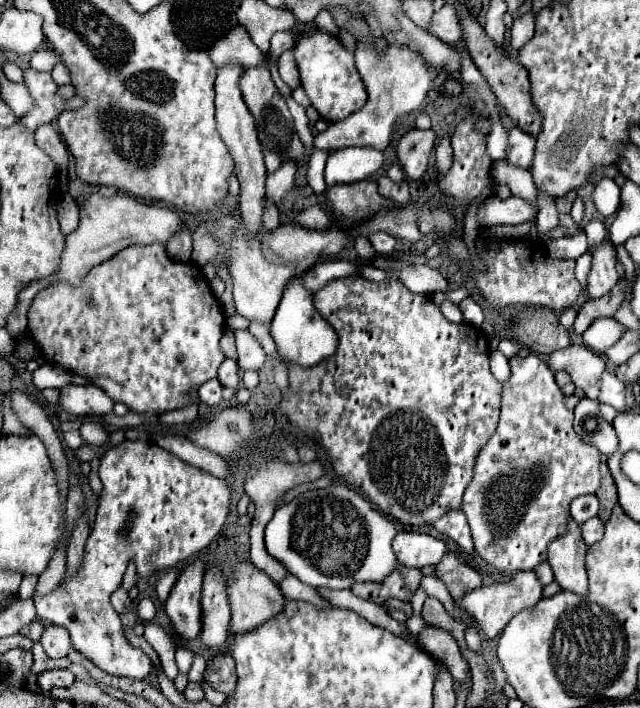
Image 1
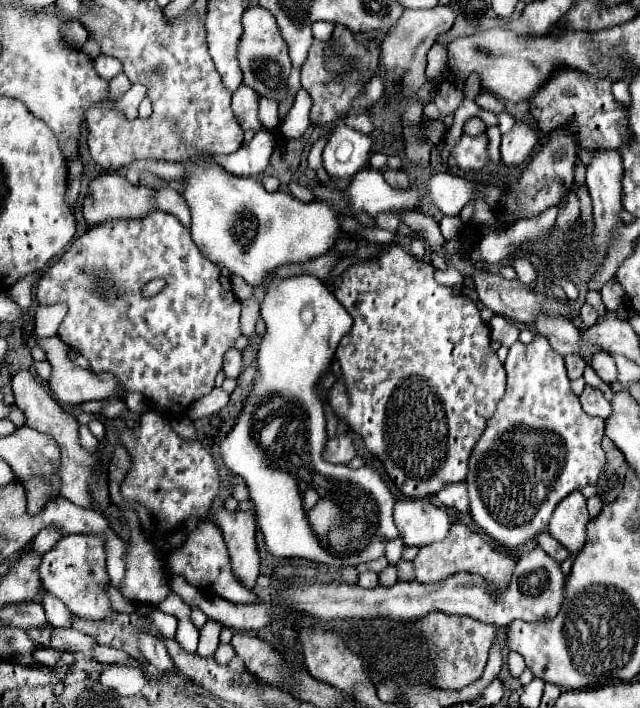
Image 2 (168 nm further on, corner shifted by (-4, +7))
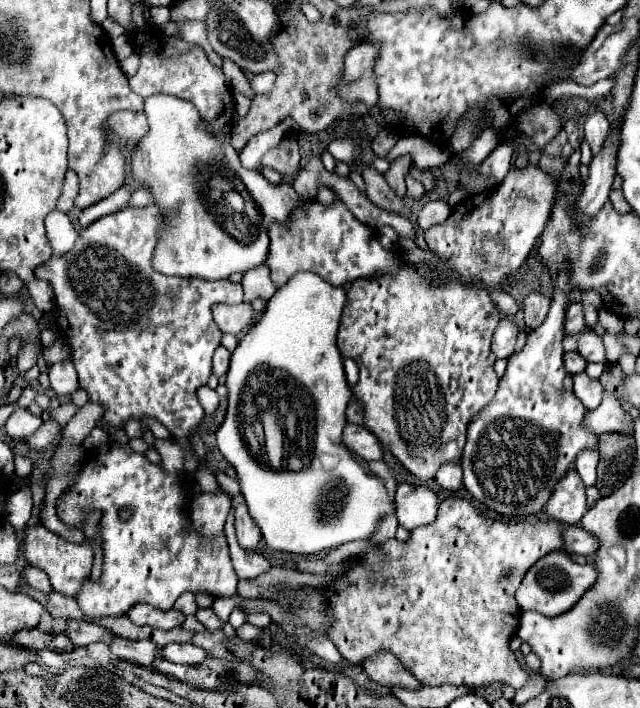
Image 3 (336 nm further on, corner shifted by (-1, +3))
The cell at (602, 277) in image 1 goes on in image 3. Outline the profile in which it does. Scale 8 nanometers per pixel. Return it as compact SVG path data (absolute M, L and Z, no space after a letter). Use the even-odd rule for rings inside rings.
M596 108L596 112L584 124L584 140L592 146L594 154L598 154L602 150L608 130L610 130L610 122L608 122L604 110Z

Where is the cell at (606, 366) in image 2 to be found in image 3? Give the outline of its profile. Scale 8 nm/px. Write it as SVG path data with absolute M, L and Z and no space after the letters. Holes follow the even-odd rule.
M588 326L582 328L582 332L578 334L578 352L588 362L606 362L602 338L592 328L588 328Z

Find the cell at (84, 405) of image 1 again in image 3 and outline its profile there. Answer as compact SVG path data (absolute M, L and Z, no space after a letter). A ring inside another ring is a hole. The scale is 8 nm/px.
M56 362L48 370L50 386L56 394L72 394L78 388L78 374L72 362Z

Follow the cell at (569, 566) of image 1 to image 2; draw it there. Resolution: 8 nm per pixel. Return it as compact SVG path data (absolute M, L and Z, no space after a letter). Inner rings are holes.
M581 492L569 494L561 504L555 508L551 522L549 522L549 534L569 550L571 556L577 556L581 548L585 546L585 528L589 524L585 498Z

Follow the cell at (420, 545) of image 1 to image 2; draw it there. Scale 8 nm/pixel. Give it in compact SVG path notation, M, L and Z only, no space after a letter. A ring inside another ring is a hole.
M399 500L395 504L395 524L407 546L429 546L445 540L451 520L443 508L427 500Z

